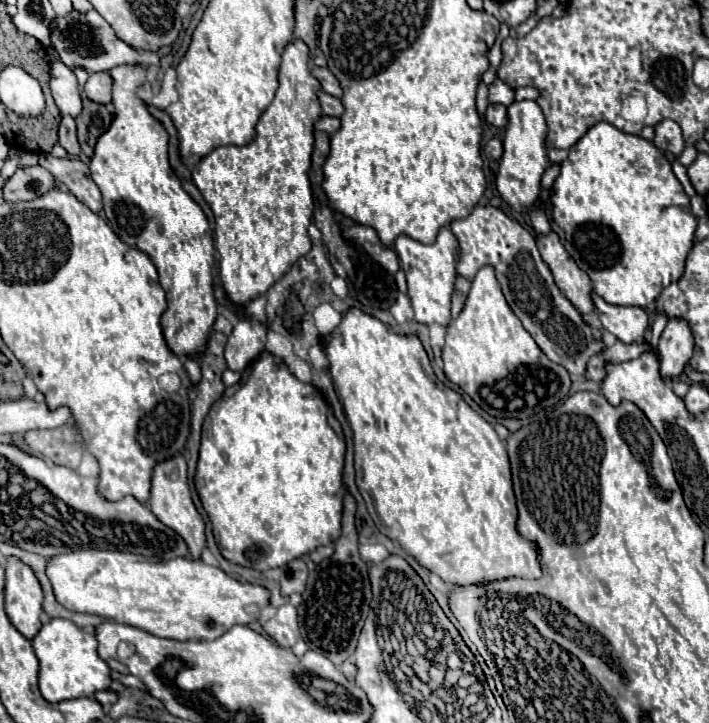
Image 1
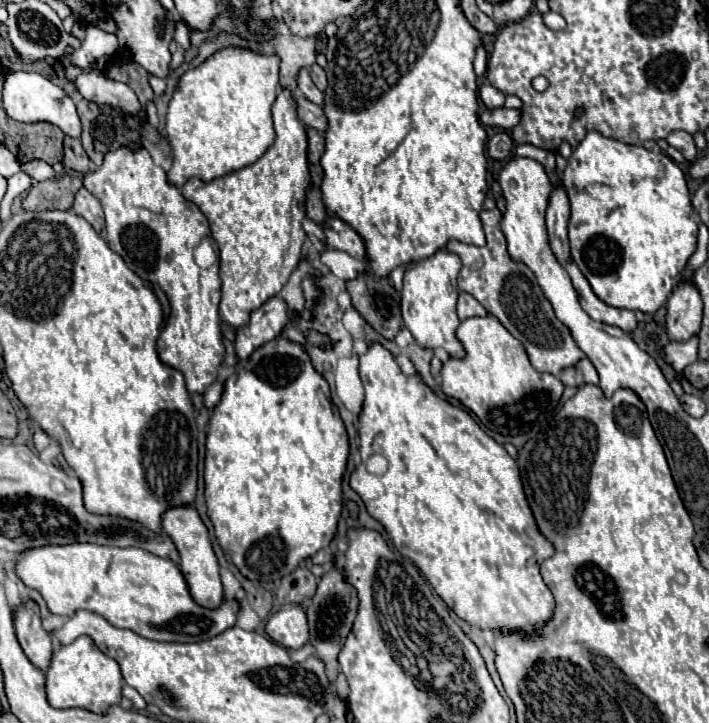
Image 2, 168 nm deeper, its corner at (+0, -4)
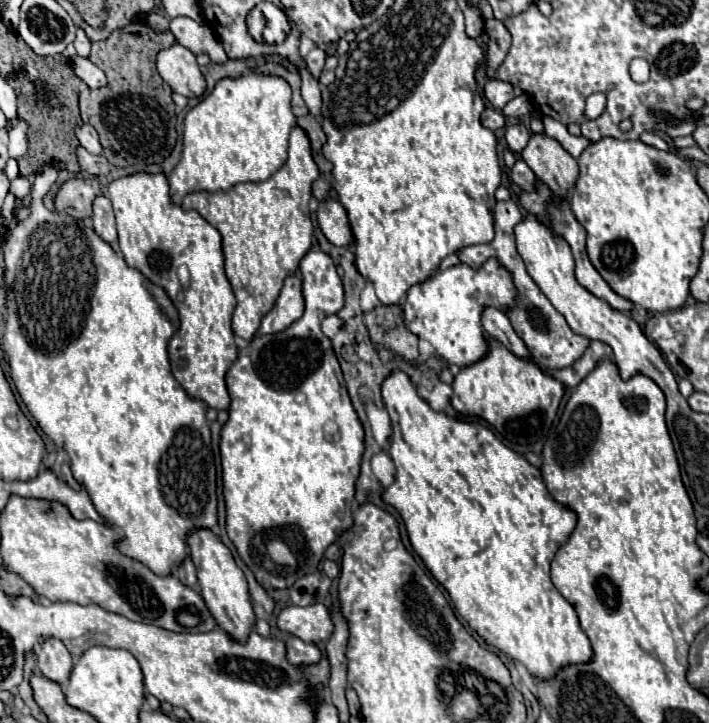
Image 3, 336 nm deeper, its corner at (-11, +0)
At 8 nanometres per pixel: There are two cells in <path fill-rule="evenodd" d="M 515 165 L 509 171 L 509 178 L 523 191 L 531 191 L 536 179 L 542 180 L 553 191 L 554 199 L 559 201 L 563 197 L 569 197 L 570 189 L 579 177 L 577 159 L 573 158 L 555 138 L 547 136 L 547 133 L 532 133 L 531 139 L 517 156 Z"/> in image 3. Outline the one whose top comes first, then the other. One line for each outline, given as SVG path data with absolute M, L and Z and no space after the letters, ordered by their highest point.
M545 131L532 133L519 156L533 170L536 179L551 188L556 201L569 197L570 189L579 177L578 162L558 140L547 136Z
M520 156L517 157L515 165L509 171L509 178L523 191L531 191L534 188L536 176L528 164Z

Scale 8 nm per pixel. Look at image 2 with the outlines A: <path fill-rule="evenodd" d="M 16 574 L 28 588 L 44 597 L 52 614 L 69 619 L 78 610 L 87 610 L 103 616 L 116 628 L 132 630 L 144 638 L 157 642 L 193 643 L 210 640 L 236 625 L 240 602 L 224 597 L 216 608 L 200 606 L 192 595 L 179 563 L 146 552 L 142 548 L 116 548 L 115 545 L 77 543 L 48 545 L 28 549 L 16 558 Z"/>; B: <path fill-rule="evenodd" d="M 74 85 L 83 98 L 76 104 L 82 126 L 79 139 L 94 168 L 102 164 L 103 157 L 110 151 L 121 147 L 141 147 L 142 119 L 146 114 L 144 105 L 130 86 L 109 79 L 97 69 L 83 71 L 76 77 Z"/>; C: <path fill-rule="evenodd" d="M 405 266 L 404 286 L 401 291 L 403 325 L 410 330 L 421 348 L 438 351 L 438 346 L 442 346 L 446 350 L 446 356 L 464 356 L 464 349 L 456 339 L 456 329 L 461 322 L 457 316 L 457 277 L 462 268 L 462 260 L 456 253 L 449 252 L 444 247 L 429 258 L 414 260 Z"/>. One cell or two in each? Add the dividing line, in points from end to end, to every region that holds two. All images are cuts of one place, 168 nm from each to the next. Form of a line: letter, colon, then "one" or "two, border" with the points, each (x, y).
A: one
B: two, border (83, 99), (106, 104), (132, 115), (143, 112)
C: one

